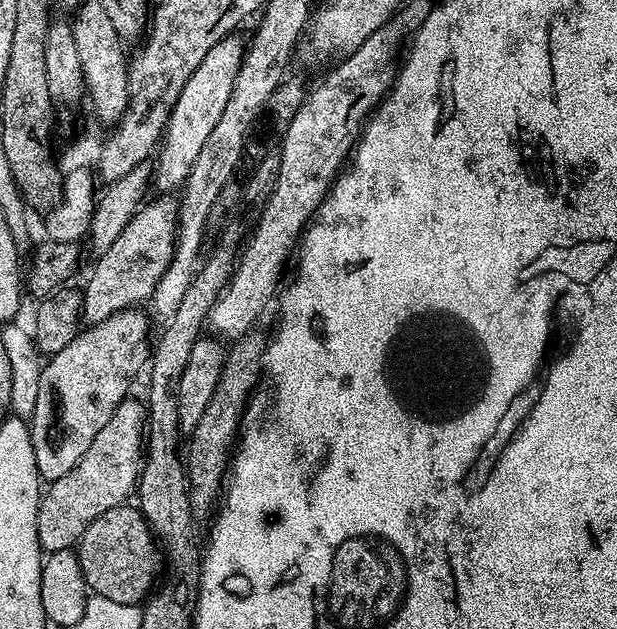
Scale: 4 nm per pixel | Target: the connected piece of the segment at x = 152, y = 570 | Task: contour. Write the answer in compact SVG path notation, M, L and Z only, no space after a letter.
M128 503L118 505L100 515L78 541L76 552L89 590L95 596L125 605L139 606L145 602L146 598L153 592L156 585L154 579L157 575L159 578L164 565L161 548L149 529L146 518L142 516L141 510Z

